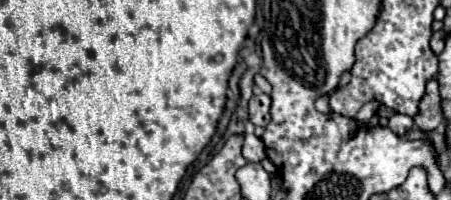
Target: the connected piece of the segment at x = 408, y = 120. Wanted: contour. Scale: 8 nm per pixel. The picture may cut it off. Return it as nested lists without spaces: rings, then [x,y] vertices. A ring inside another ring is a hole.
[[[393,114],[389,118],[389,128],[395,130],[395,134],[399,134],[399,136],[403,136],[407,130],[411,130],[411,126],[413,126],[413,118],[407,114]]]

